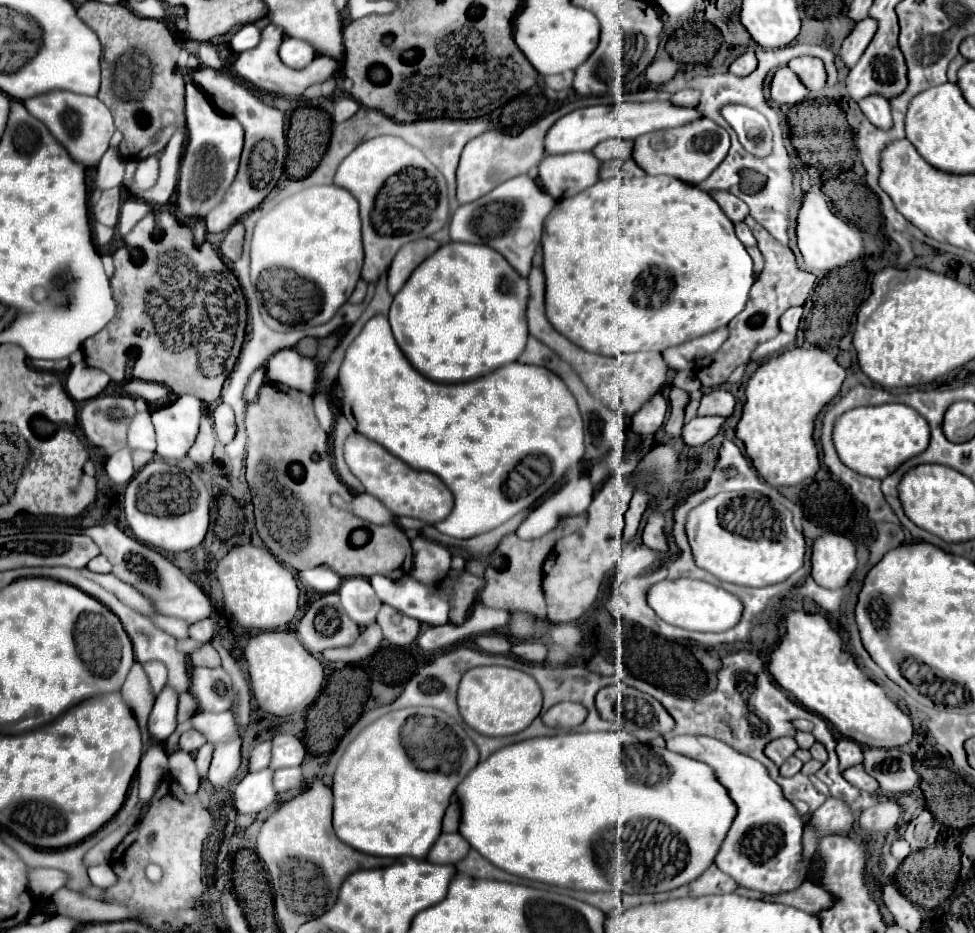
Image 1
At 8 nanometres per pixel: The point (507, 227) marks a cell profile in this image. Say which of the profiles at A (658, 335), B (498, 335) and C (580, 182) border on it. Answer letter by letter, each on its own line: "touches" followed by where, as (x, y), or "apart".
A: touches (543, 221)
B: touches (493, 249)
C: touches (550, 195)

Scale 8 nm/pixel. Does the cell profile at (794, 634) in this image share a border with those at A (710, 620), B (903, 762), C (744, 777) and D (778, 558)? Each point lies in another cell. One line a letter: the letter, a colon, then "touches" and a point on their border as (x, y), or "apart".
A: apart
B: touches (883, 748)
C: apart
D: apart

